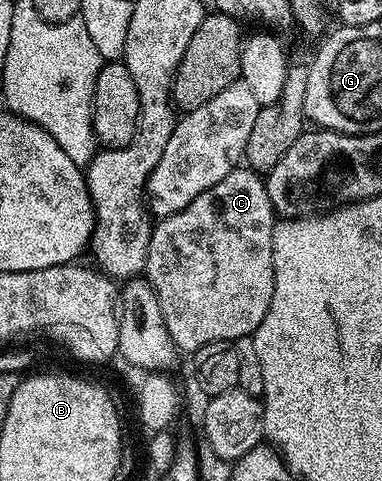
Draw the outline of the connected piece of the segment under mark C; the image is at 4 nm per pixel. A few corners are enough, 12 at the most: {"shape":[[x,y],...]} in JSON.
{"shape":[[247,166],[155,221],[143,275],[181,353],[251,336],[278,217]]}

